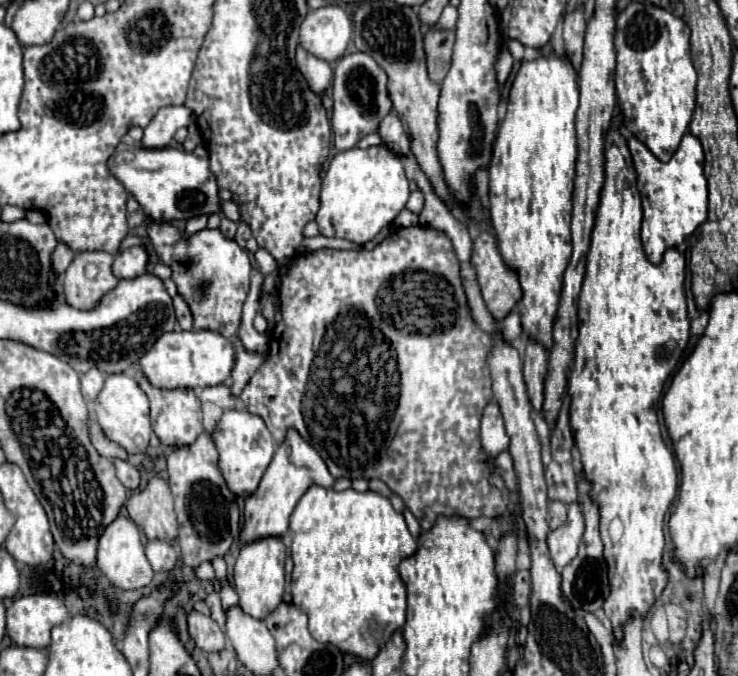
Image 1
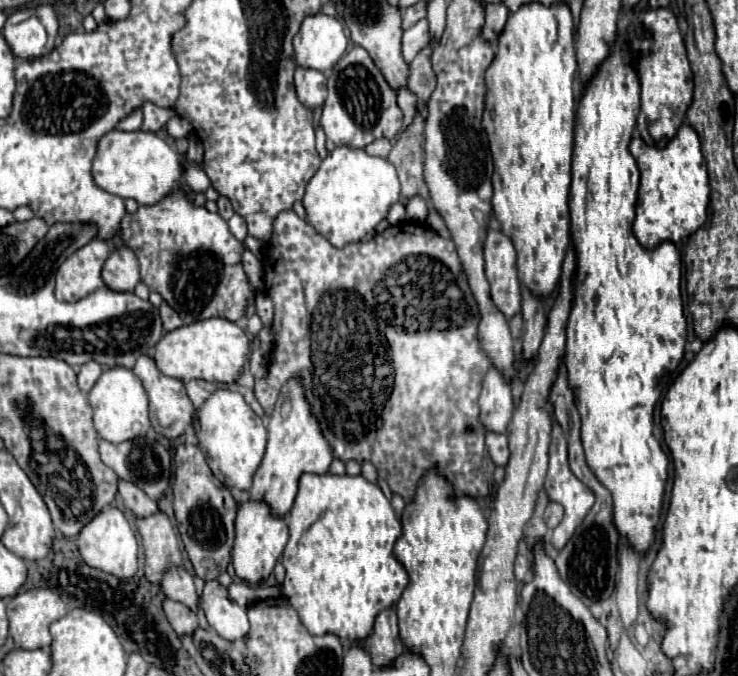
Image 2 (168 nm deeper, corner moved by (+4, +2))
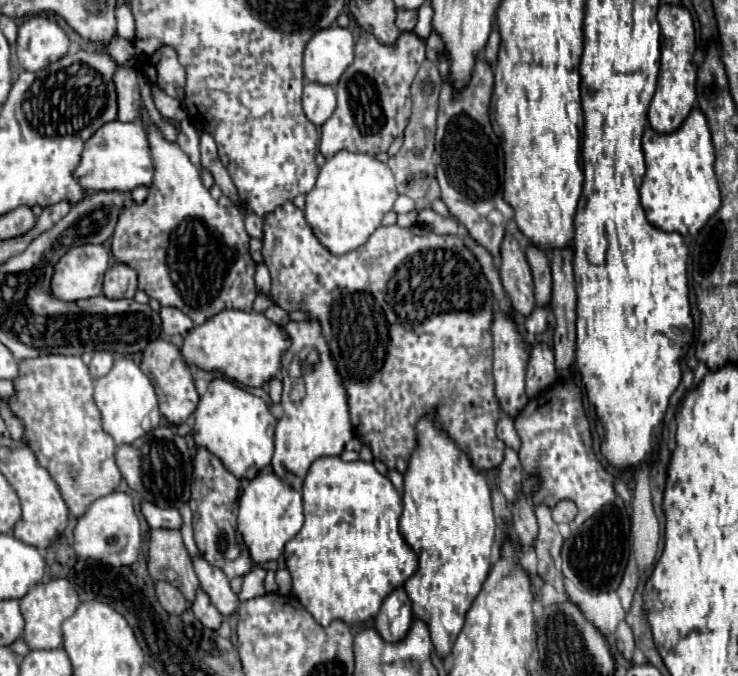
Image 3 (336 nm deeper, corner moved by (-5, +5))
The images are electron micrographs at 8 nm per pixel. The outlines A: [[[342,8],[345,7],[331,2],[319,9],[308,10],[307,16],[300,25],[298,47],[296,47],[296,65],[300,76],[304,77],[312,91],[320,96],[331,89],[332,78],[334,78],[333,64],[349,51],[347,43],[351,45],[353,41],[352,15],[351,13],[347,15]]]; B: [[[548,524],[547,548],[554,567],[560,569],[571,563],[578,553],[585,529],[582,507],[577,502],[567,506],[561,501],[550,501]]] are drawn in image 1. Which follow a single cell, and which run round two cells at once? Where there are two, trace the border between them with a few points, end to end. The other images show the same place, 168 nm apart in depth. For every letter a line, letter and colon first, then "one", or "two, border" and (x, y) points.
A: two, border (298, 45), (312, 54), (333, 63)
B: two, border (568, 506), (564, 522), (550, 530)

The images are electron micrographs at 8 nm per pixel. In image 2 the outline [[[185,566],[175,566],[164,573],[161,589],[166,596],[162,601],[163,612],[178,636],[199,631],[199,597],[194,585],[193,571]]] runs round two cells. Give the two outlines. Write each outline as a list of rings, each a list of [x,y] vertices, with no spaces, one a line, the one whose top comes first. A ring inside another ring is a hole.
[[[185,566],[167,569],[161,589],[166,598],[183,603],[196,614],[199,611],[199,597],[193,581],[193,571],[188,569],[189,573],[187,573],[186,569]]]
[[[165,598],[162,601],[162,608],[167,617],[167,621],[169,621],[172,629],[175,630],[178,636],[195,634],[199,631],[198,615],[193,613],[183,603]]]

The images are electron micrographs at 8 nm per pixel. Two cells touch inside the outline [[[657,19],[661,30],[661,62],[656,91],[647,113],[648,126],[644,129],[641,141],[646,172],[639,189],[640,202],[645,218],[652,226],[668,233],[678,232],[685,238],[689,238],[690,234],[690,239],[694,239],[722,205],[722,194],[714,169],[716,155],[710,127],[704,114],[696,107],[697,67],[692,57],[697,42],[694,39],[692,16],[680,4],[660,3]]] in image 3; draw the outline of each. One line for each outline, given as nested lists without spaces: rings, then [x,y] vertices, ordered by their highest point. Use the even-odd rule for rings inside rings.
[[[660,3],[657,19],[661,30],[661,62],[647,120],[648,126],[655,132],[670,134],[683,125],[697,103],[697,67],[692,58],[697,42],[694,39],[692,16],[680,4]]]
[[[696,106],[676,132],[659,134],[645,127],[642,135],[645,176],[639,189],[645,218],[656,228],[694,239],[722,205],[722,194],[716,177],[716,155],[708,122]]]

